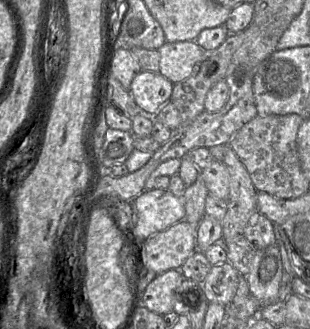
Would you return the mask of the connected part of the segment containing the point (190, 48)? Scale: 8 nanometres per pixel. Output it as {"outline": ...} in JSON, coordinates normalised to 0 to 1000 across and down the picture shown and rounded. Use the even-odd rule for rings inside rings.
{"outline":[[[632,125],[532,128],[513,149],[513,219],[555,252],[613,234],[658,152]]]}

